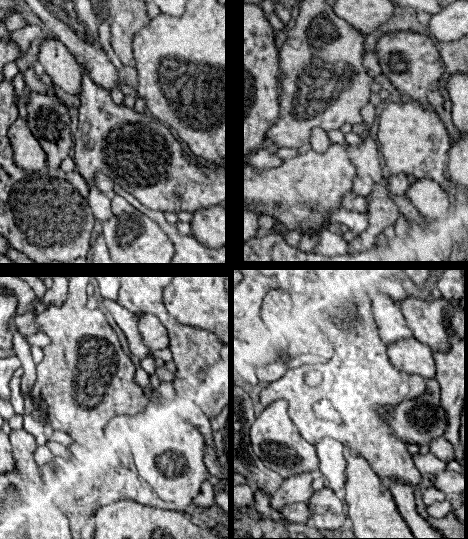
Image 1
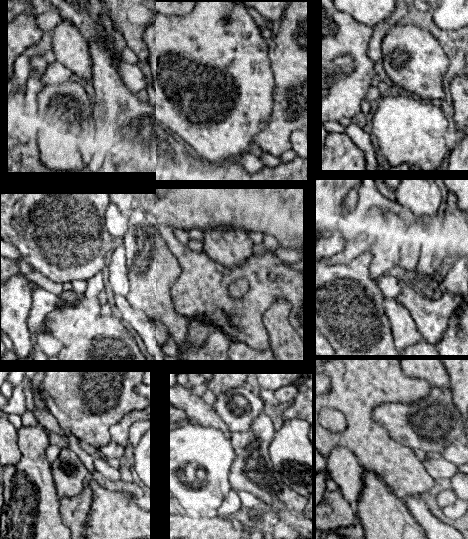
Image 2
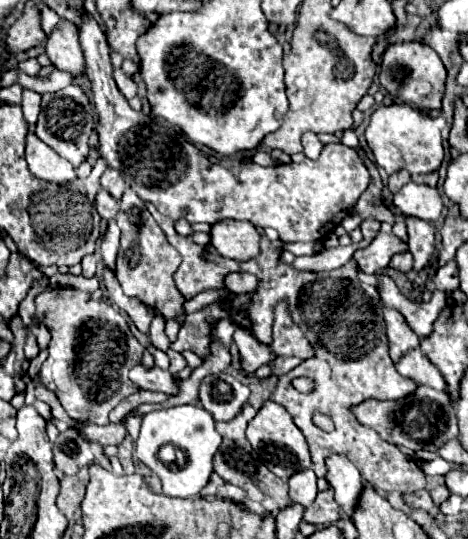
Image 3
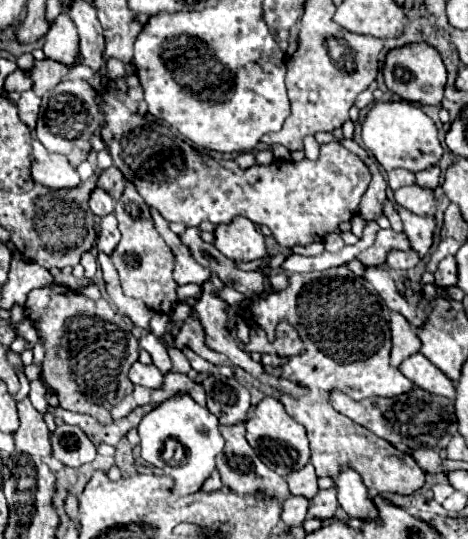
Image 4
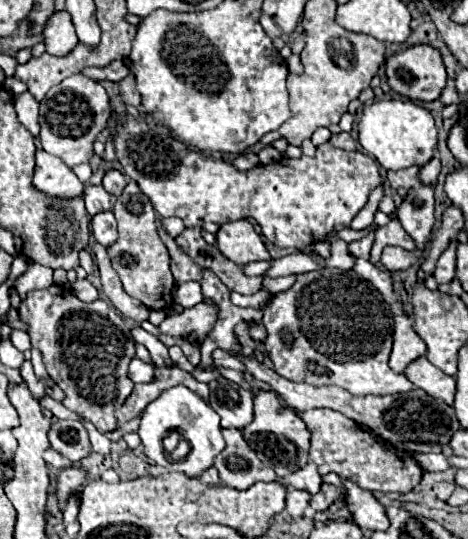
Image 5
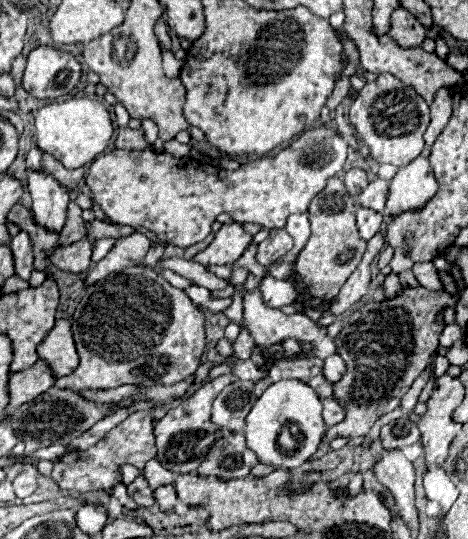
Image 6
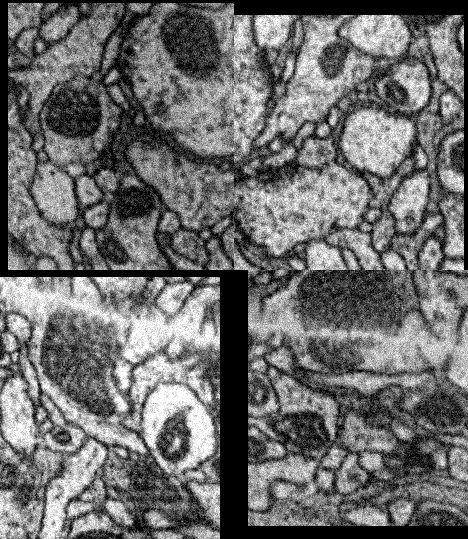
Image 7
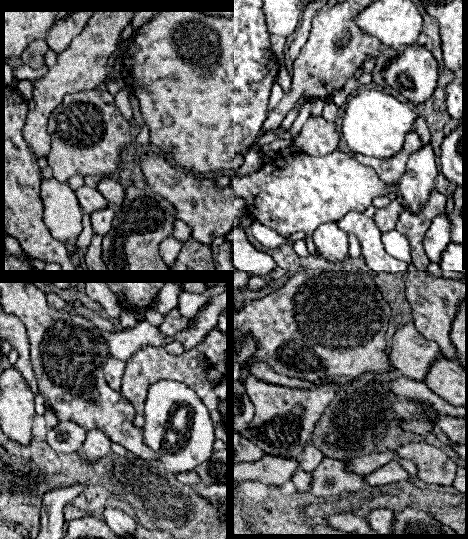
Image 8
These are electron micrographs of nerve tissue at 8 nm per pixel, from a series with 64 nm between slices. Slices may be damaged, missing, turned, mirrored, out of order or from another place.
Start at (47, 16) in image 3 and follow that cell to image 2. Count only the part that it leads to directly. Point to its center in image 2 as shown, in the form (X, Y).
(50, 21)

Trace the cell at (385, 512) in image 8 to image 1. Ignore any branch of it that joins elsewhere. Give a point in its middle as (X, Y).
(330, 451)

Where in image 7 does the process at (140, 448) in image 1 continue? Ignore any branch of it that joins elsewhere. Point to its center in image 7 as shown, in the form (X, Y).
(171, 405)

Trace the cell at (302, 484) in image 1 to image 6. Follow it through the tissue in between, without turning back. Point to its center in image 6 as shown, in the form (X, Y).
(156, 476)

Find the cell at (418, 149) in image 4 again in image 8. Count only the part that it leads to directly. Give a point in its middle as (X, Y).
(375, 126)

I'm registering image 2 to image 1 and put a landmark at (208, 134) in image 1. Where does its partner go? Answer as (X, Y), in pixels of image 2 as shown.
(211, 139)

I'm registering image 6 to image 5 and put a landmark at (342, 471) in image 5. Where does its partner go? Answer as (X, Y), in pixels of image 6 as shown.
(125, 471)

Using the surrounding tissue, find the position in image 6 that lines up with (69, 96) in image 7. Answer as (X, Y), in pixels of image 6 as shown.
(397, 96)

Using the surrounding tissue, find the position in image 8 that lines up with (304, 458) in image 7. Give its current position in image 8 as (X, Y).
(278, 463)

